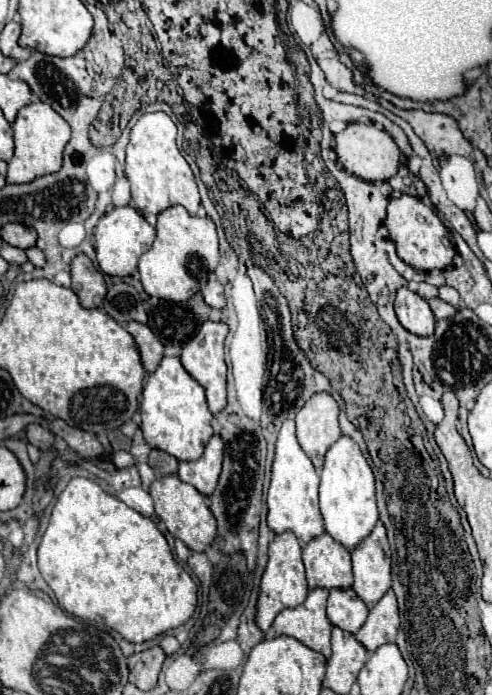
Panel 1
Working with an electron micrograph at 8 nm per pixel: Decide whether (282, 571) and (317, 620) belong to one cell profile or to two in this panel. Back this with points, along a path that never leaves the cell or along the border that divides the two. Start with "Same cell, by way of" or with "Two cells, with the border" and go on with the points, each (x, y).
Two cells, with the border (272, 632), (271, 627), (274, 623), (274, 618), (284, 608), (295, 608), (296, 606), (303, 604), (306, 601), (306, 598), (308, 597), (309, 589)

